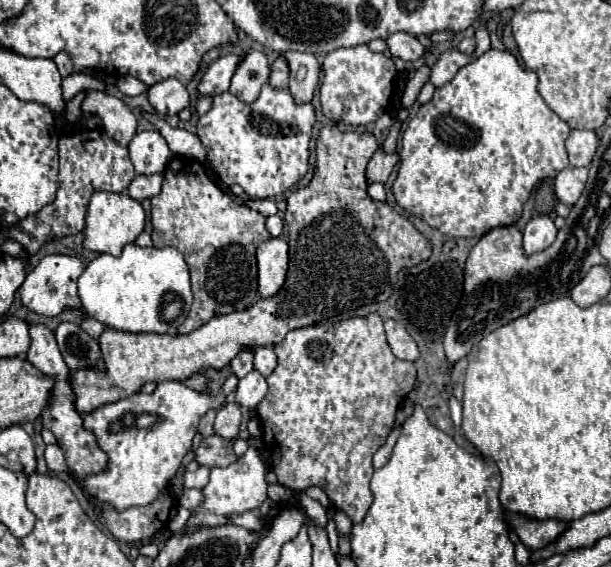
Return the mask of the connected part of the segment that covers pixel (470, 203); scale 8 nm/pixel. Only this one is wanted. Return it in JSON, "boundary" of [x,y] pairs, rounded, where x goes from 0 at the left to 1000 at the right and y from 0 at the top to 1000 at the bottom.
{"boundary":[[[802,85],[753,120],[730,152],[714,155],[710,173],[687,187],[658,240],[655,300],[642,328],[648,356],[723,413],[746,420],[789,420],[802,402],[845,395],[871,332],[930,293],[923,250],[936,229],[897,190],[877,148],[877,131],[854,120],[835,92]]]}

